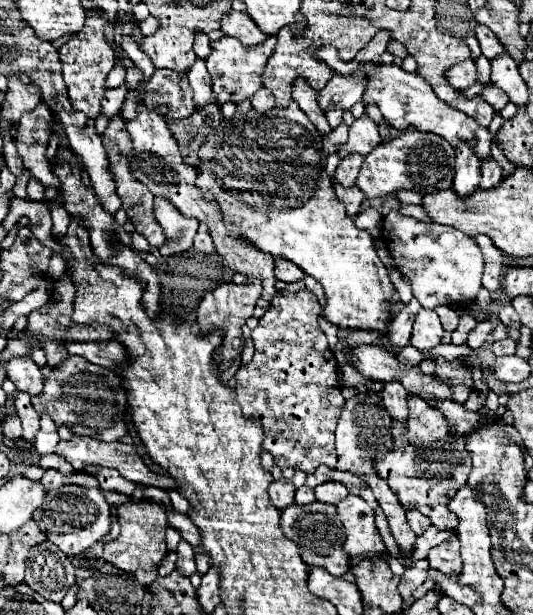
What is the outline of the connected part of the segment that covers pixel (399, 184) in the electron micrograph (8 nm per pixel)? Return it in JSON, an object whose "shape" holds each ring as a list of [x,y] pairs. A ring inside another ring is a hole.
{"shape":[[[408,129],[396,139],[378,145],[372,153],[364,157],[364,165],[356,179],[358,189],[366,197],[384,197],[396,189],[410,189],[420,195],[436,193],[440,189],[450,189],[454,179],[454,147],[432,133],[420,133]]]}

